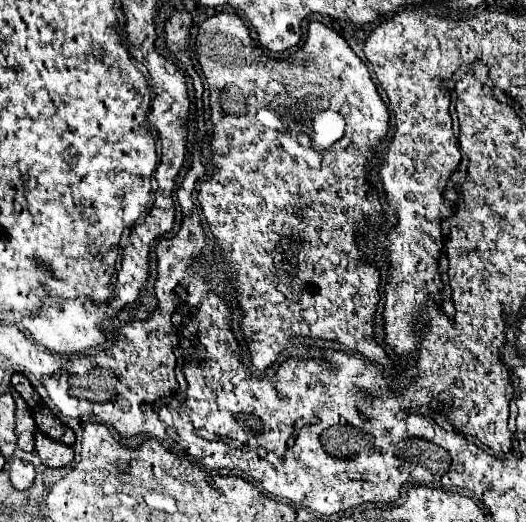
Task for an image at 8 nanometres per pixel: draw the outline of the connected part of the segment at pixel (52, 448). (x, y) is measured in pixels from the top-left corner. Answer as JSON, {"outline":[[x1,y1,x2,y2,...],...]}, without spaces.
{"outline":[[43,432,35,434,35,450,41,458,41,462,49,468,61,468,67,466,73,460,73,448,67,444,59,444,51,438,47,438]]}

